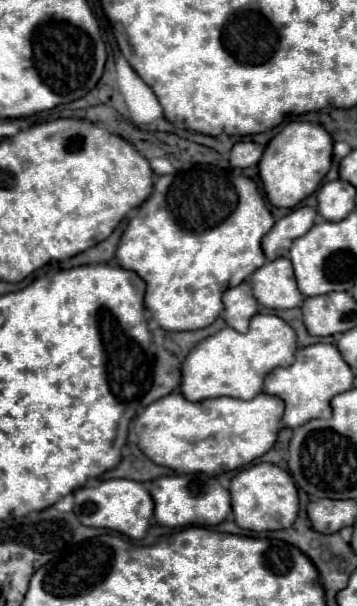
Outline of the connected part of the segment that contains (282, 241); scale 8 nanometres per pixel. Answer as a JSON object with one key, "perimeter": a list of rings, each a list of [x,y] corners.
{"perimeter":[[[310,206],[296,208],[284,218],[280,218],[280,222],[276,222],[272,230],[262,238],[262,250],[266,258],[274,260],[278,258],[278,254],[286,256],[292,242],[302,234],[306,234],[306,230],[310,230],[310,226],[314,226],[316,220],[318,220],[318,214]]]}

